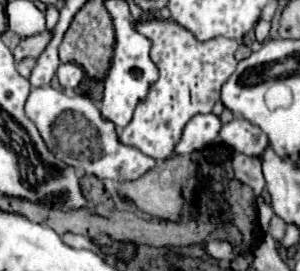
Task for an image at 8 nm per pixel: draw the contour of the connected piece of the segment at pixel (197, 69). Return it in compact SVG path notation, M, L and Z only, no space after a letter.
M164 18L134 22L134 28L150 40L150 60L156 64L160 76L150 86L146 98L138 102L132 122L120 132L120 140L156 160L164 160L174 154L174 146L188 120L196 114L212 112L214 104L220 100L222 82L228 80L238 64L234 58L238 42L224 36L200 42L190 30Z

